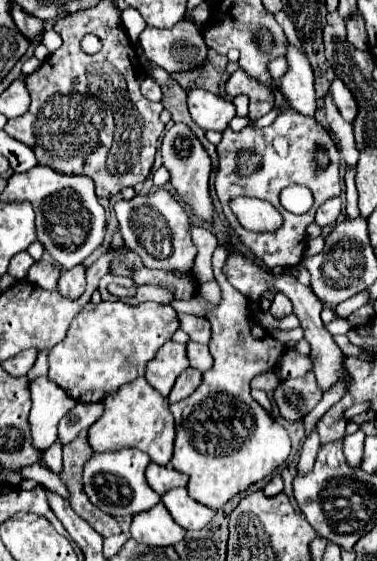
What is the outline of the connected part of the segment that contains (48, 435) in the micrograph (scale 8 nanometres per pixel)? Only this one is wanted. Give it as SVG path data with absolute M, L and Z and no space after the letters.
M46 375L30 381L30 393L32 393L30 427L34 447L48 449L58 437L60 419L70 409L76 407L76 401L70 399L66 391L62 391L56 383L50 383Z

